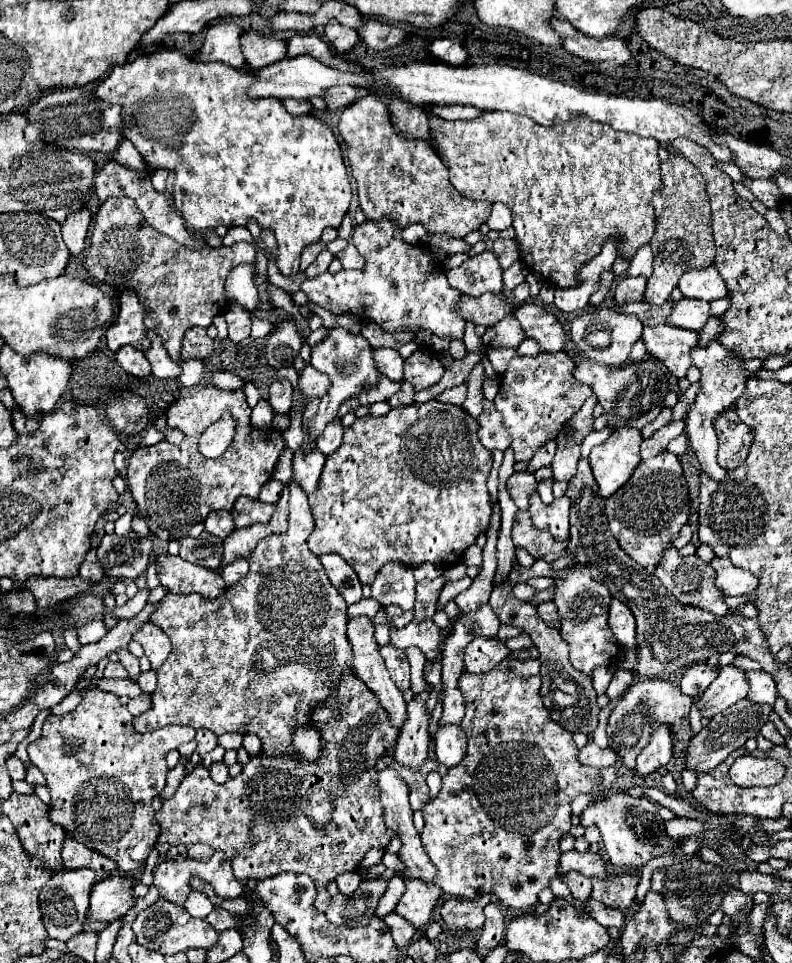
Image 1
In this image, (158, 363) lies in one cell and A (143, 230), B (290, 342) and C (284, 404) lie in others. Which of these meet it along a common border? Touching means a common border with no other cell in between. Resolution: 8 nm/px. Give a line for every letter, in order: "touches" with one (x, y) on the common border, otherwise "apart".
A: touches (164, 346)
B: apart
C: apart

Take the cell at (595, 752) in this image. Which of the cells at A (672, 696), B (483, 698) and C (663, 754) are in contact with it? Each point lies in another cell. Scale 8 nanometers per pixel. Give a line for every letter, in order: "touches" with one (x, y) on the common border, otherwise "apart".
A: touches (617, 752)
B: touches (592, 766)
C: apart

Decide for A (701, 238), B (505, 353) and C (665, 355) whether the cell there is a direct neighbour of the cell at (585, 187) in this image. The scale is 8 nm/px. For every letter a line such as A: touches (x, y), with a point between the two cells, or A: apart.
A: touches (651, 203)
B: apart
C: apart

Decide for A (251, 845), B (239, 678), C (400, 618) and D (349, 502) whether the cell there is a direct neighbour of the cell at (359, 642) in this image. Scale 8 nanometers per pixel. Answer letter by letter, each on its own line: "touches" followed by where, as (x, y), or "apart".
A: touches (377, 700)
B: touches (350, 643)
C: apart
D: apart

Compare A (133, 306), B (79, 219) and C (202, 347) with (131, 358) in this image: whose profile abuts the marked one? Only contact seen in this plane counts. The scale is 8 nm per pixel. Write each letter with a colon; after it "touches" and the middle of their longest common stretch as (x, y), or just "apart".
A: touches (131, 346)
B: apart
C: apart

